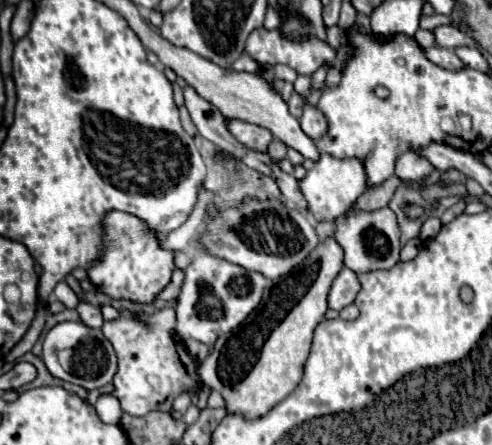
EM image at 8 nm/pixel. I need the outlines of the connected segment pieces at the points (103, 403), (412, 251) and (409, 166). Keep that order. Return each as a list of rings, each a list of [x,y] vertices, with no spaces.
[[[102,395],[94,407],[96,407],[100,421],[104,421],[104,423],[118,423],[122,417],[120,403],[110,395]]]
[[[410,239],[410,241],[402,247],[402,251],[400,251],[400,259],[402,259],[402,261],[412,261],[412,259],[416,257],[418,249],[420,249],[420,239]]]
[[[402,153],[396,159],[396,169],[394,175],[400,177],[402,181],[416,181],[420,177],[428,177],[434,171],[430,161],[420,157],[418,153]]]

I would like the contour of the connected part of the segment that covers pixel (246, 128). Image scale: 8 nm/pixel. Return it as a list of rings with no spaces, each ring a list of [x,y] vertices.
[[[230,119],[228,129],[240,143],[244,143],[252,149],[258,149],[258,151],[266,151],[268,143],[272,141],[272,133],[268,129],[260,129],[258,125],[250,125],[250,123],[244,123],[238,119]]]

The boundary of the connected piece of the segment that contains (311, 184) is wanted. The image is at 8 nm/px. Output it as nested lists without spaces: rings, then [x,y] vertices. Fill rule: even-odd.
[[[320,153],[320,159],[314,163],[314,169],[308,171],[306,177],[298,181],[298,189],[308,203],[306,215],[310,215],[314,223],[334,221],[336,217],[344,215],[354,205],[354,201],[364,193],[366,189],[364,165],[360,159],[336,159],[330,157],[328,153]]]

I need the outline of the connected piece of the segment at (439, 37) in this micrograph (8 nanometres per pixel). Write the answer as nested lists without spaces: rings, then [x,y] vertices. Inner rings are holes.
[[[440,25],[440,27],[436,27],[436,29],[432,29],[432,33],[434,33],[434,41],[436,41],[436,45],[440,45],[440,47],[460,47],[460,45],[474,45],[472,43],[472,39],[468,37],[468,35],[464,35],[462,31],[458,31],[458,29],[454,29],[454,27],[450,27],[450,25]]]

